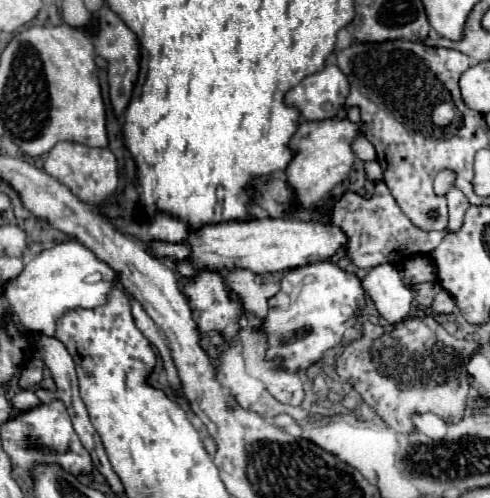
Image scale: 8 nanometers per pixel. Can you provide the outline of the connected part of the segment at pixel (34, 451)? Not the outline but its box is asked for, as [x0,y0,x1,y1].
[1,400,93,476]

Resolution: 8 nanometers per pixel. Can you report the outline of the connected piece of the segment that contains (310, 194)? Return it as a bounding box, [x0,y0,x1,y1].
[287,118,363,208]

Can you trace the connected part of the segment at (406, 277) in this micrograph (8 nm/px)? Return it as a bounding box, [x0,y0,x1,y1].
[399,256,435,288]

